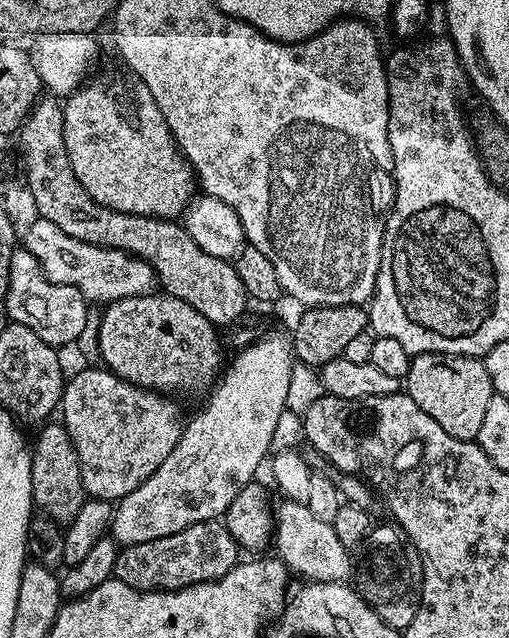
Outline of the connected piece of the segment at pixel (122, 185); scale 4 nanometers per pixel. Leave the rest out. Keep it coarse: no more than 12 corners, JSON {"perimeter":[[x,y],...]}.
{"perimeter":[[88,79],[63,104],[69,166],[125,214],[182,217],[195,171],[150,98]]}

